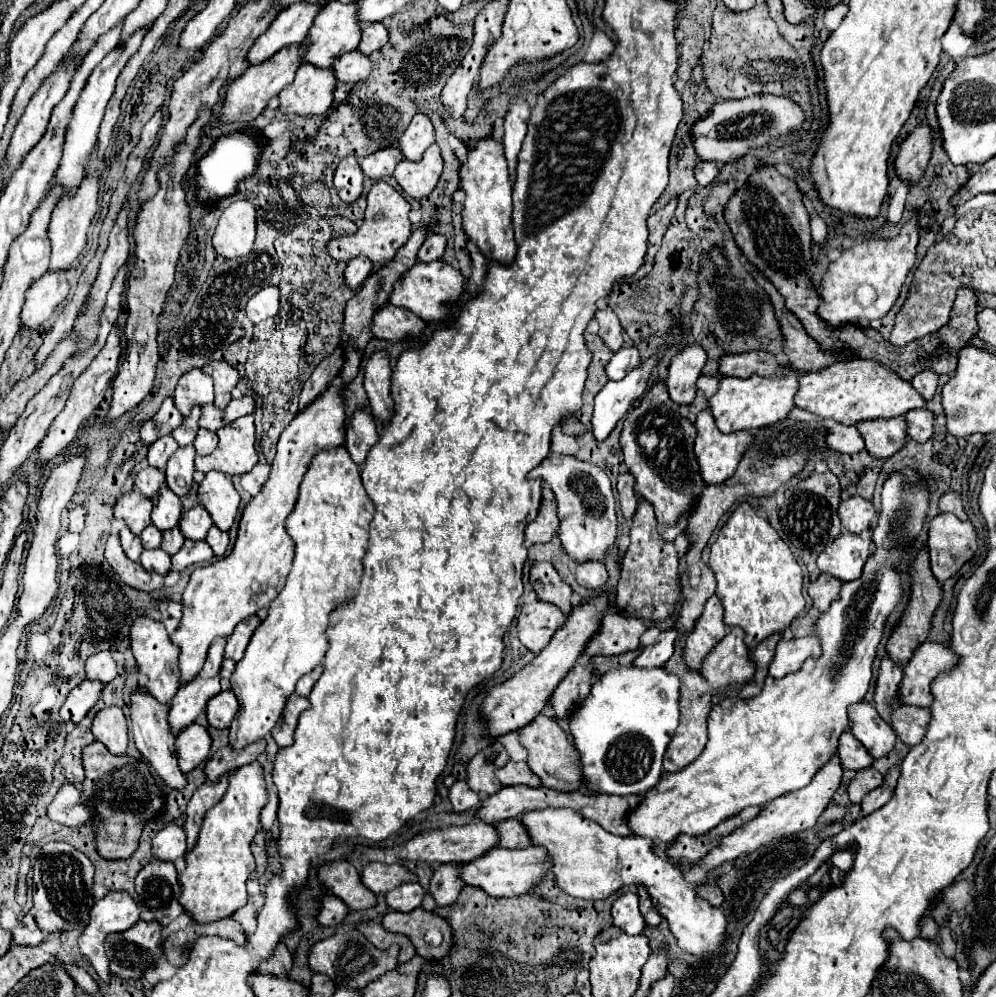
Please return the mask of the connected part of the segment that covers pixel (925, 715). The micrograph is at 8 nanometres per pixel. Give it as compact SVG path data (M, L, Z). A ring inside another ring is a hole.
M898 706L894 708L890 718L890 726L894 728L896 736L910 746L918 744L924 738L928 722L930 722L930 712L918 706Z

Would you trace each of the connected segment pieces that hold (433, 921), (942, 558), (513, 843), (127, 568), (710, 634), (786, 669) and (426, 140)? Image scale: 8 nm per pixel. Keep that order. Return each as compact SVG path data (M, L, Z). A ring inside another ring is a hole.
M414 908L410 912L386 912L382 916L382 926L388 932L394 934L404 934L406 938L410 938L410 942L414 944L416 952L426 958L426 960L438 960L444 958L448 954L448 948L452 944L452 930L450 924L442 918L438 918L436 914L424 910L424 908ZM428 928L436 928L442 932L442 944L440 946L430 946L424 940L424 934L428 932Z
M938 514L928 526L930 568L936 580L944 582L976 554L976 530L952 514Z
M502 820L496 824L496 832L500 832L500 848L528 848L530 838L520 820Z
M112 534L106 542L106 560L110 562L112 570L122 578L124 584L142 590L142 592L154 592L164 588L164 578L160 574L148 574L140 562L128 560L120 546L120 538Z
M712 596L700 614L700 618L694 624L694 630L690 632L686 646L684 646L684 662L692 670L700 670L702 658L724 638L728 628L722 622L722 606L716 596Z
M810 634L804 638L780 640L776 646L774 660L770 664L770 676L782 678L790 672L796 672L806 658L820 656L820 638Z
M418 112L400 138L400 150L404 158L420 160L430 144L434 144L434 126L426 114Z

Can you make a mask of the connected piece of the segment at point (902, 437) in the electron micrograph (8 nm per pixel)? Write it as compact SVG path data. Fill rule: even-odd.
M904 416L888 420L866 420L862 424L856 424L856 428L866 442L866 450L876 458L890 458L908 440L906 436L908 424Z

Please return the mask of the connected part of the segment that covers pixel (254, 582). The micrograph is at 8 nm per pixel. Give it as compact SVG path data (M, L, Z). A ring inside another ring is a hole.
M336 376L330 388L304 408L304 412L296 414L290 426L280 434L270 478L260 494L244 508L232 552L218 562L196 568L190 574L188 586L182 594L182 622L172 634L172 642L180 648L180 686L188 684L200 672L206 652L216 636L230 636L238 622L256 614L260 608L268 608L276 594L284 588L294 558L294 542L286 534L284 522L294 510L298 486L312 456L324 448L344 444L346 414L342 406L342 386L344 382Z

